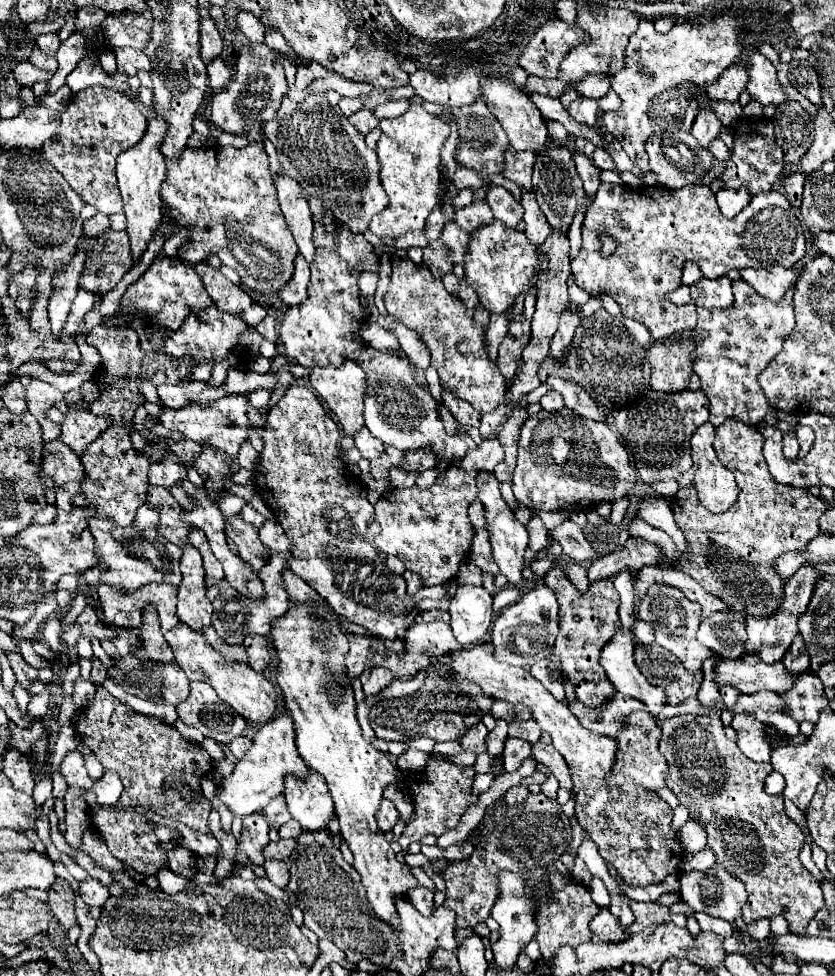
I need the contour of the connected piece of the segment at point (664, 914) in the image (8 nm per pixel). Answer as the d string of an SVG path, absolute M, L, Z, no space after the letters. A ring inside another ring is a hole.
M631 900L631 910L633 910L633 924L627 928L629 934L637 934L643 928L651 926L651 924L663 924L669 920L669 908L659 904L659 902L635 902Z

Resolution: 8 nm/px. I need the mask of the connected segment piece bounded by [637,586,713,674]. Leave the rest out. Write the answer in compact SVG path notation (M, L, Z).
M651 586L647 596L641 600L637 616L643 622L649 622L655 630L655 642L659 646L663 646L665 650L669 650L671 654L675 654L681 664L691 672L701 672L701 666L707 658L713 656L713 652L705 646L701 646L695 638L695 632L699 628L699 616L701 616L701 606L695 602L689 602L683 594L679 594L679 590L675 588L667 588L667 586Z

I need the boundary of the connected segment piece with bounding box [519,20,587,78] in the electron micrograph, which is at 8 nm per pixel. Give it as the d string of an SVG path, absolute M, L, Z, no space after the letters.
M549 20L529 40L523 56L519 58L519 66L539 78L555 78L559 76L563 56L583 40L587 40L587 36L583 36L577 26L561 20Z

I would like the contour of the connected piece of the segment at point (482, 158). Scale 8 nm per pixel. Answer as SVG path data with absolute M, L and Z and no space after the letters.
M471 104L471 106L463 106L457 112L457 126L459 126L459 154L457 154L457 162L465 168L471 168L475 172L479 172L483 178L487 178L489 182L489 174L497 172L501 174L501 158L503 158L503 148L507 148L509 140L507 134L503 132L501 124L491 116L491 112L487 112L485 104Z

